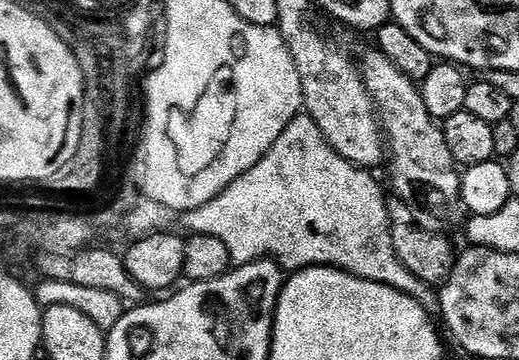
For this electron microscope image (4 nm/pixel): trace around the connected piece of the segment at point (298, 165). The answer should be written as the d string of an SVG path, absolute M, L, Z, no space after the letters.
M302 112L290 120L282 136L274 140L266 156L262 156L254 168L238 176L238 180L214 196L214 200L202 204L202 208L187 211L183 218L192 234L216 234L218 240L226 244L236 266L245 266L259 258L279 262L285 272L305 270L311 266L333 266L335 270L344 270L362 280L374 280L408 294L429 312L439 311L439 293L409 272L394 252L392 221L388 219L389 199L384 198L384 190L372 174L375 173L371 169L356 166L334 152L318 124L314 124L307 112Z

